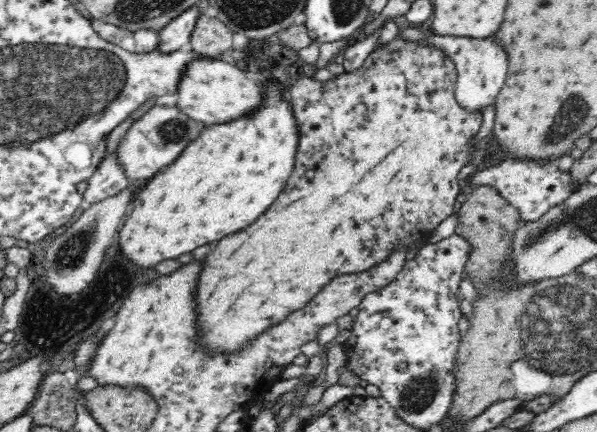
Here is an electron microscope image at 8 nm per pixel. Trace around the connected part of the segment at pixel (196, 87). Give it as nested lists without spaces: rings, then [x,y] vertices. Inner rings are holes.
[[[215,59],[196,60],[183,73],[177,91],[177,103],[181,113],[200,121],[203,125],[225,124],[243,115],[253,115],[266,97],[264,82],[249,79],[244,67]],[[243,69],[243,71],[241,71]]]

